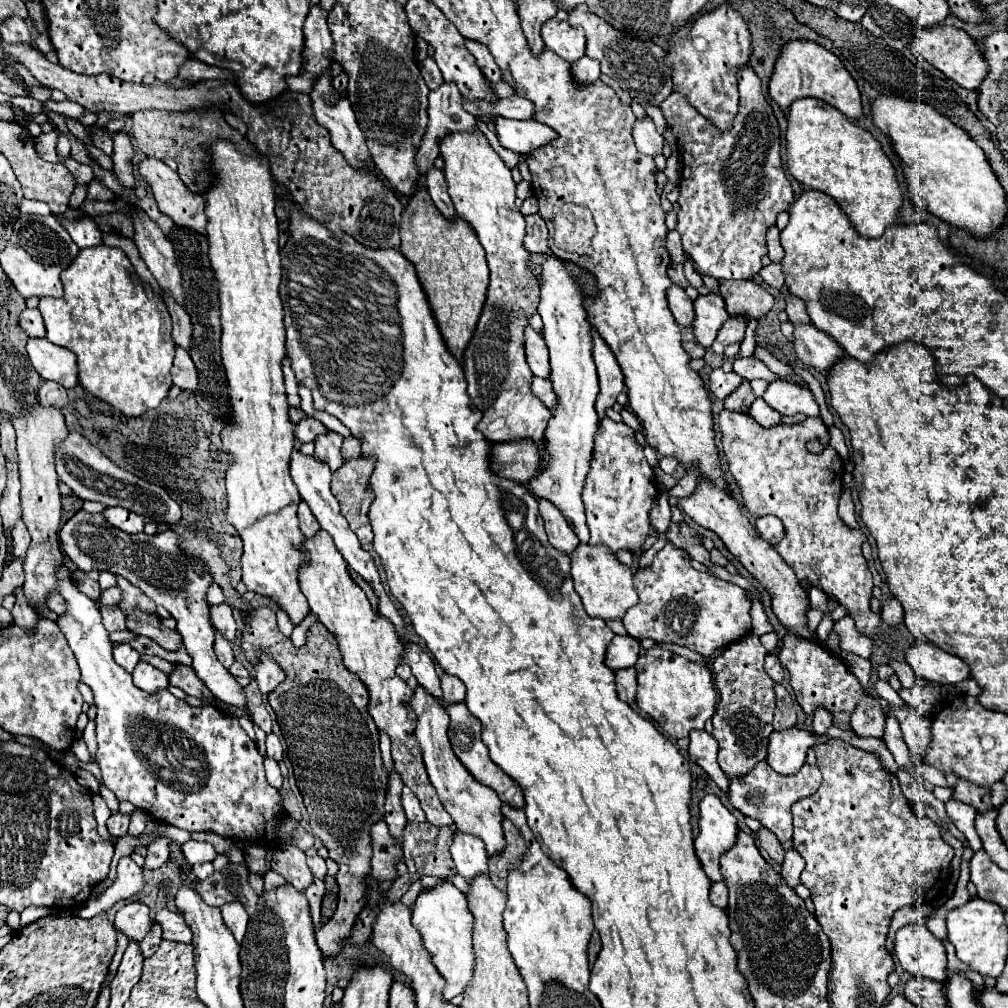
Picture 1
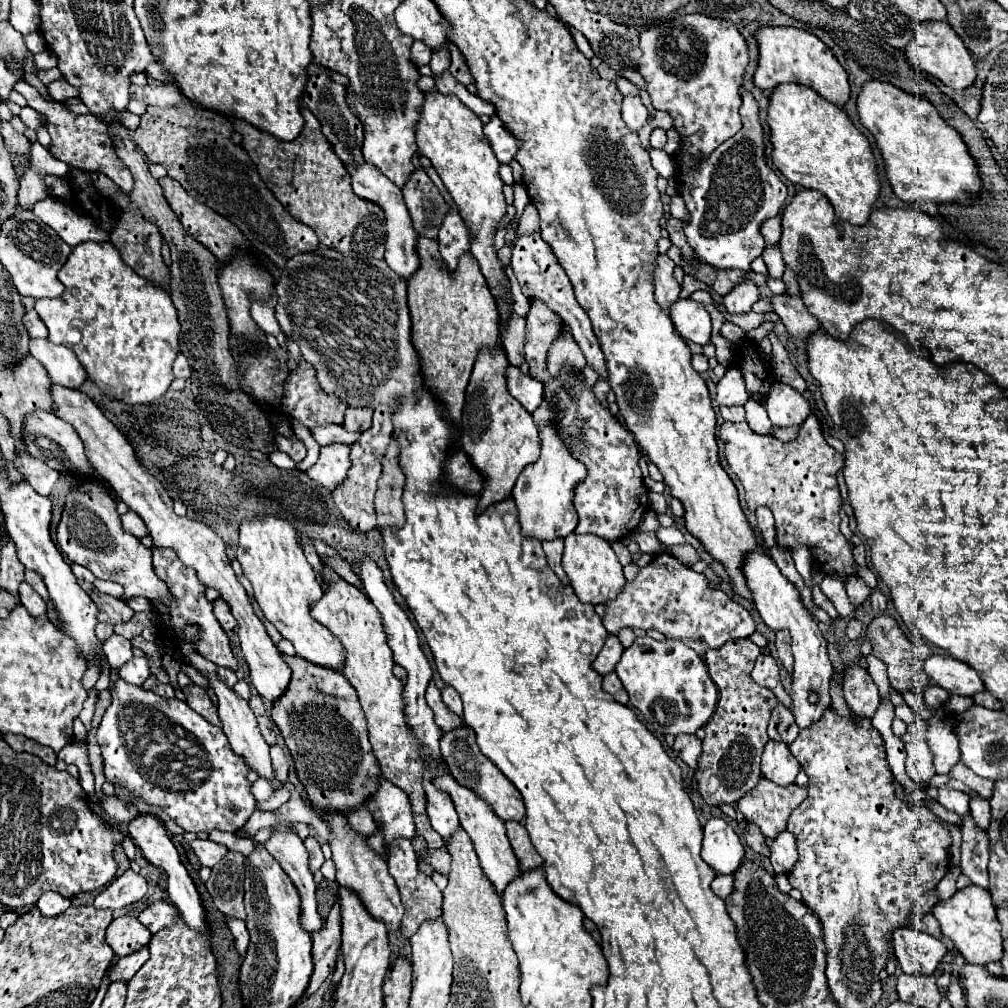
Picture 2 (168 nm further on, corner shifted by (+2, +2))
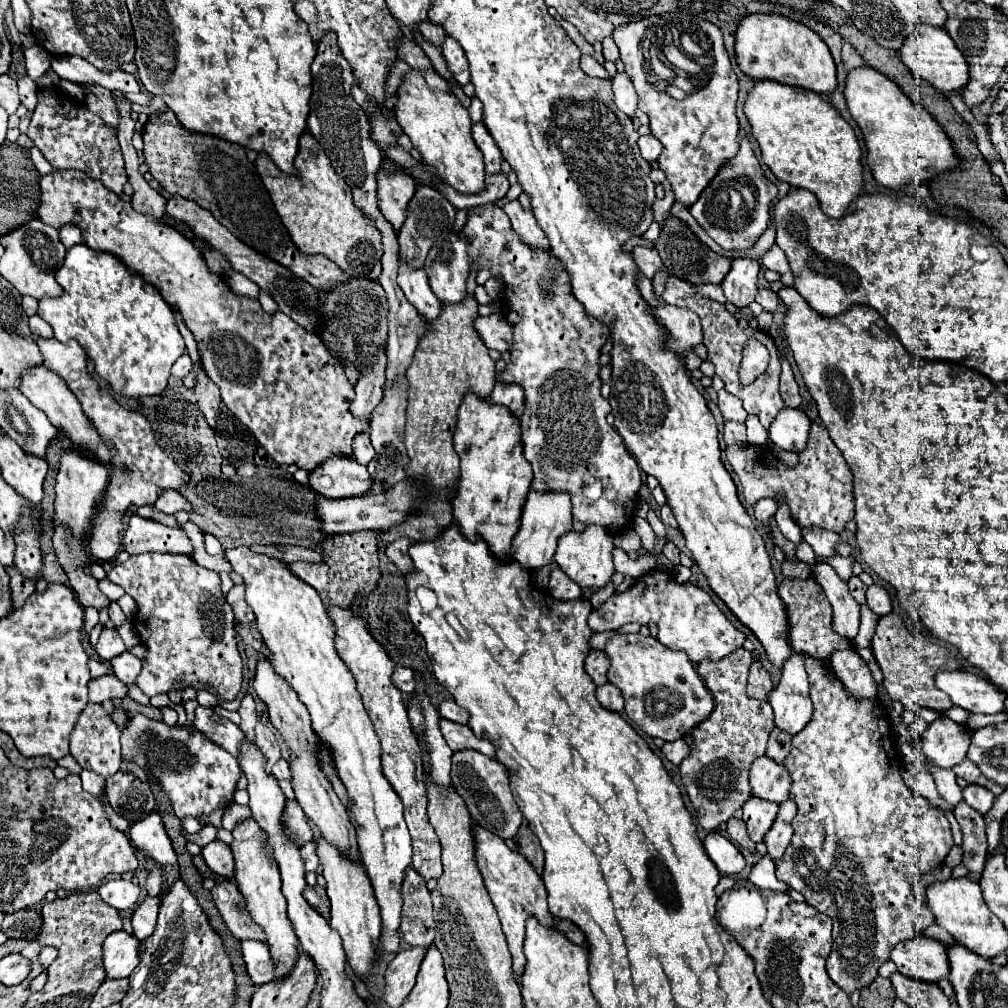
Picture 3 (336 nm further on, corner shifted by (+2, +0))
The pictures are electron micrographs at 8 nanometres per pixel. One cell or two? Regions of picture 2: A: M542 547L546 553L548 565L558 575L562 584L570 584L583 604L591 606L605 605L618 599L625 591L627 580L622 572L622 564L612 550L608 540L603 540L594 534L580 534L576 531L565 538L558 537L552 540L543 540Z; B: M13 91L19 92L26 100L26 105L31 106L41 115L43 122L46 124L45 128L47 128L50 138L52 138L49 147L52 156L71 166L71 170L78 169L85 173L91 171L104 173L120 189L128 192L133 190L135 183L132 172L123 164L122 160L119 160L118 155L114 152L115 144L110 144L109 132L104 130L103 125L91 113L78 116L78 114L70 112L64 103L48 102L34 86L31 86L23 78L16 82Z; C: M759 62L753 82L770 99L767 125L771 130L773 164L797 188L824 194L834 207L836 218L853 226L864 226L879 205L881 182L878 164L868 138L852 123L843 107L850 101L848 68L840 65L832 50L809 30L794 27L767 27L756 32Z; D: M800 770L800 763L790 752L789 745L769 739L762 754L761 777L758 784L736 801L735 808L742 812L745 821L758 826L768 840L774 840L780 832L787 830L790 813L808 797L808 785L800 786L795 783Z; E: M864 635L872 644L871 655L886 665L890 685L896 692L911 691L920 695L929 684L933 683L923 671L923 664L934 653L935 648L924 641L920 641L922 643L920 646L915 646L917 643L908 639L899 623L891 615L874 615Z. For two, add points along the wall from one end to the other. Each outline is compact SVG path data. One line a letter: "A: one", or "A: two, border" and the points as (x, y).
A: two, border (564, 538), (561, 566), (569, 582)
B: one
C: two, border (768, 94), (782, 83), (802, 83), (815, 89), (825, 99), (842, 108)
D: two, border (761, 776), (763, 775), (780, 785), (794, 783)
E: one

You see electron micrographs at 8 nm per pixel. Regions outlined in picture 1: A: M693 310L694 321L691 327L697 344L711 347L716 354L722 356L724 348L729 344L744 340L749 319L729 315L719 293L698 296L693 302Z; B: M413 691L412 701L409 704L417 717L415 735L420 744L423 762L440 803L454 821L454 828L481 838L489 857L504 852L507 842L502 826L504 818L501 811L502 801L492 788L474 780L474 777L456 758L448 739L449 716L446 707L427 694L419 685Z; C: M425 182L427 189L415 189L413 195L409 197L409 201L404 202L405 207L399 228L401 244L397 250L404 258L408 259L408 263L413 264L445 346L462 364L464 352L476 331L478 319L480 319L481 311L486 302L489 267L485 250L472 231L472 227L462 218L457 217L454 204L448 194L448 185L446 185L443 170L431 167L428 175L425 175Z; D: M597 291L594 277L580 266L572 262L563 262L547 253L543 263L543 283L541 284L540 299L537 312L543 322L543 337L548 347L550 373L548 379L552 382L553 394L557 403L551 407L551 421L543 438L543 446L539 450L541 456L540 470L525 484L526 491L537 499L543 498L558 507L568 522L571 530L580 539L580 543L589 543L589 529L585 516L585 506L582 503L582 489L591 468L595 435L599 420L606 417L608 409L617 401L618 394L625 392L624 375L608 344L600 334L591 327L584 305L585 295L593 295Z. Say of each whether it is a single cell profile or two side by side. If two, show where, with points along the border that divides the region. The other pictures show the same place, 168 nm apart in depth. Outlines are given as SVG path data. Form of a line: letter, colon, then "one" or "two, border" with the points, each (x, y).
A: two, border (729, 315), (716, 332), (711, 346)
B: one
C: two, border (427, 189), (426, 192), (433, 205), (444, 217), (449, 220), (457, 217)
D: two, border (592, 328), (591, 355), (598, 378), (594, 409), (599, 419)

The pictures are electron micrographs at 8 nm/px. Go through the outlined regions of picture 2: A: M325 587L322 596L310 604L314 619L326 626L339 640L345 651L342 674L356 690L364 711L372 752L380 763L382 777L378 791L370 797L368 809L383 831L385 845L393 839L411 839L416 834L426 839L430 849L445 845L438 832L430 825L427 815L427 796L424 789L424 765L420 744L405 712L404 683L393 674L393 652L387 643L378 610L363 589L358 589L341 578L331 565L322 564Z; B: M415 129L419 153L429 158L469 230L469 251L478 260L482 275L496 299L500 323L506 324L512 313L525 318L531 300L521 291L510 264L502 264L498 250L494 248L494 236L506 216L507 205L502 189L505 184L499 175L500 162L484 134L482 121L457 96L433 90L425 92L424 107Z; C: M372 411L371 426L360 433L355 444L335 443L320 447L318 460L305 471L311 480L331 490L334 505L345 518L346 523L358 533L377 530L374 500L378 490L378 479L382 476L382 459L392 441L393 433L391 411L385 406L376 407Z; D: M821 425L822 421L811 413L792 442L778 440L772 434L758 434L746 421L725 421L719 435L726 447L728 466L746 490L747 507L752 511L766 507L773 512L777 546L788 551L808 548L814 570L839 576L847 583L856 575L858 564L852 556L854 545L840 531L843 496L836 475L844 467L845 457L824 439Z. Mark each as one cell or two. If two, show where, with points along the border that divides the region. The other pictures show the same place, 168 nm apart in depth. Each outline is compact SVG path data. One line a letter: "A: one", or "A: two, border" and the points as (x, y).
A: two, border (382, 777), (397, 785), (409, 799), (416, 833)
B: two, border (506, 266), (505, 275), (509, 281), (511, 310), (513, 312)
C: two, border (351, 445), (348, 455), (349, 466), (345, 478), (331, 491)
D: one

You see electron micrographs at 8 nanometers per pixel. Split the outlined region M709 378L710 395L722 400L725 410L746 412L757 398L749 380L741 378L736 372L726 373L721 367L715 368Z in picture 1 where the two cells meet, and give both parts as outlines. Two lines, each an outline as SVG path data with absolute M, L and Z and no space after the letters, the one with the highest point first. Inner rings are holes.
M721 367L712 369L709 378L710 395L722 401L739 389L743 382L743 378L739 374L736 374L736 372L726 373Z
M743 379L739 389L735 390L731 396L724 399L724 409L732 412L746 412L750 404L757 398L752 391L749 380Z

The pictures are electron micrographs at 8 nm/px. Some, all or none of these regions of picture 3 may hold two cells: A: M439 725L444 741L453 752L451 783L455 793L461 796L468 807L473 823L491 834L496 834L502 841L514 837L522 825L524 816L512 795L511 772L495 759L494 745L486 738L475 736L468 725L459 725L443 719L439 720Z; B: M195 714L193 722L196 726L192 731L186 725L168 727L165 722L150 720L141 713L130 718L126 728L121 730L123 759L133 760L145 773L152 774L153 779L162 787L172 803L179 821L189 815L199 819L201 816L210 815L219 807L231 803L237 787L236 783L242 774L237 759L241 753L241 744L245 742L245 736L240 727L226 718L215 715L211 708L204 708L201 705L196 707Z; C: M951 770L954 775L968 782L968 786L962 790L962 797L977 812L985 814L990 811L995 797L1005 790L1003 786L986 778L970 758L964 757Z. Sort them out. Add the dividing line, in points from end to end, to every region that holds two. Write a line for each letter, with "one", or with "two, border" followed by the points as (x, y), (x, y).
A: two, border (453, 753), (461, 749), (476, 749), (485, 756), (494, 759)
B: two, border (195, 729), (229, 752), (236, 759)
C: two, border (968, 784), (978, 783), (983, 785), (995, 796)

